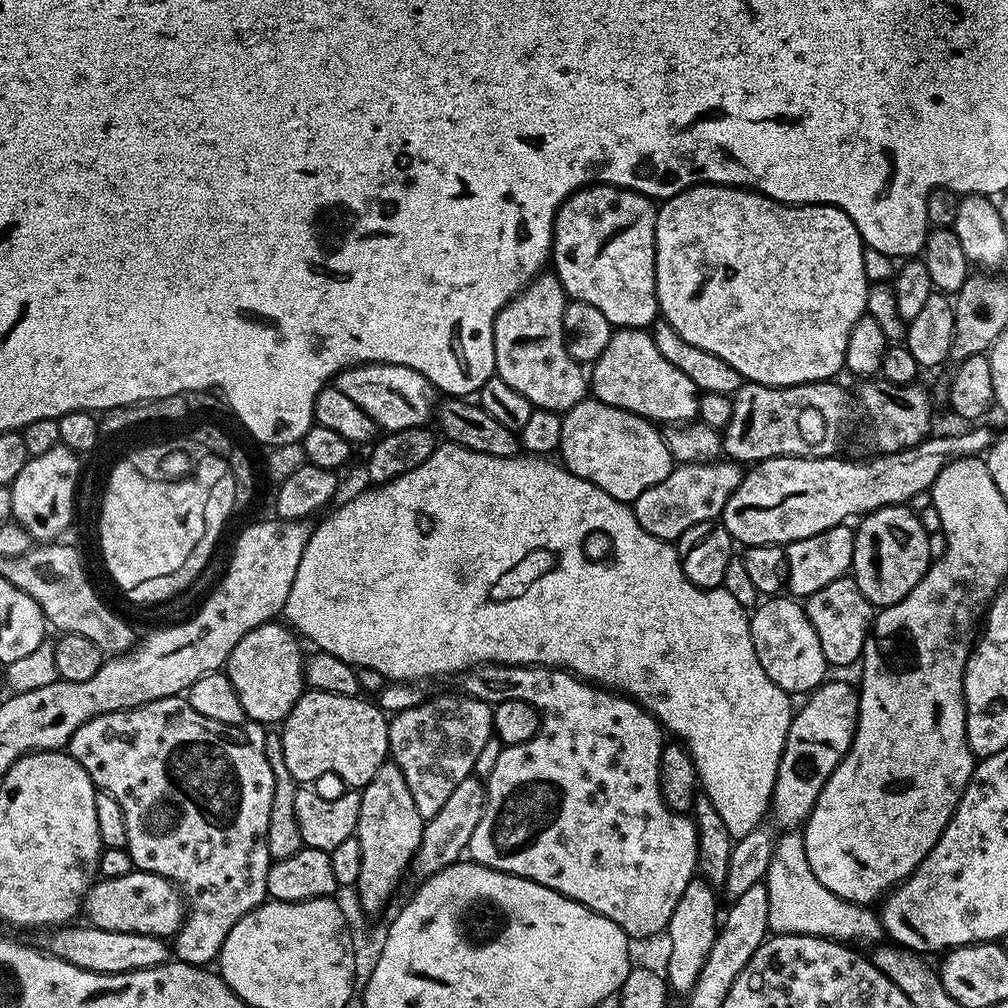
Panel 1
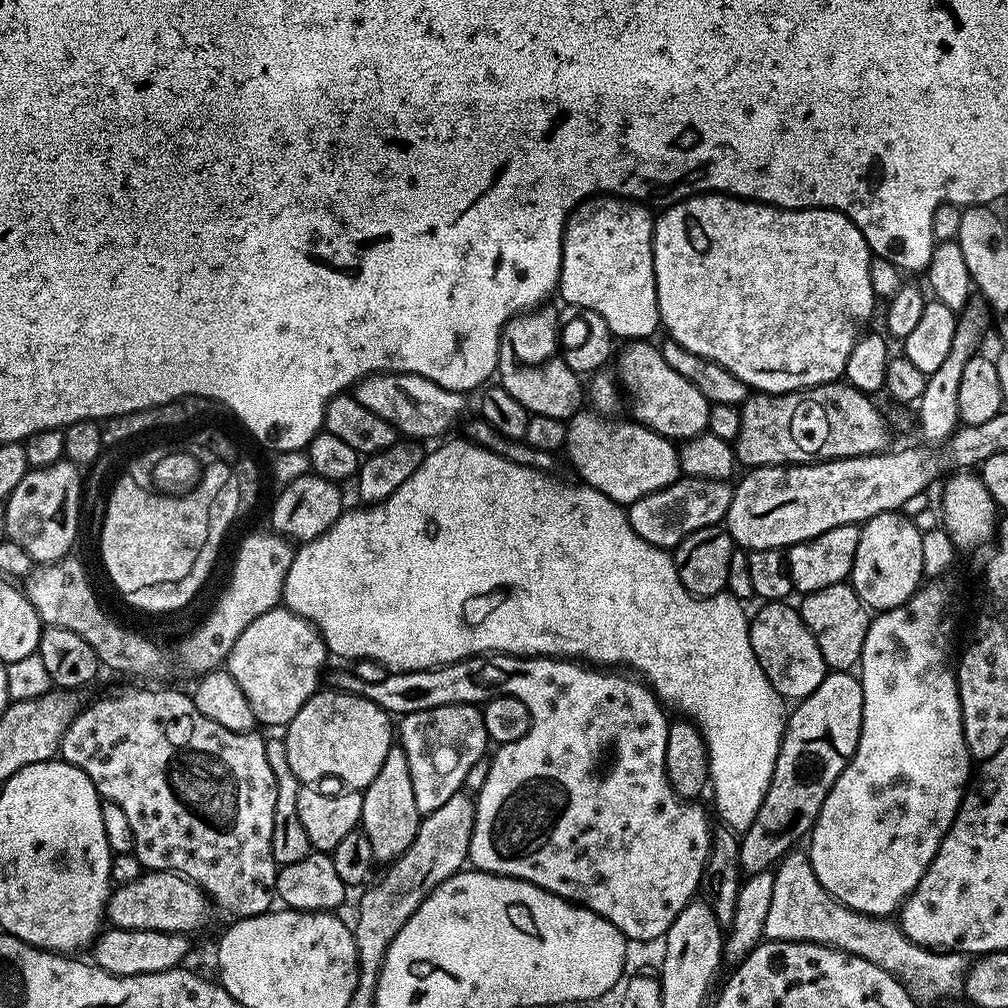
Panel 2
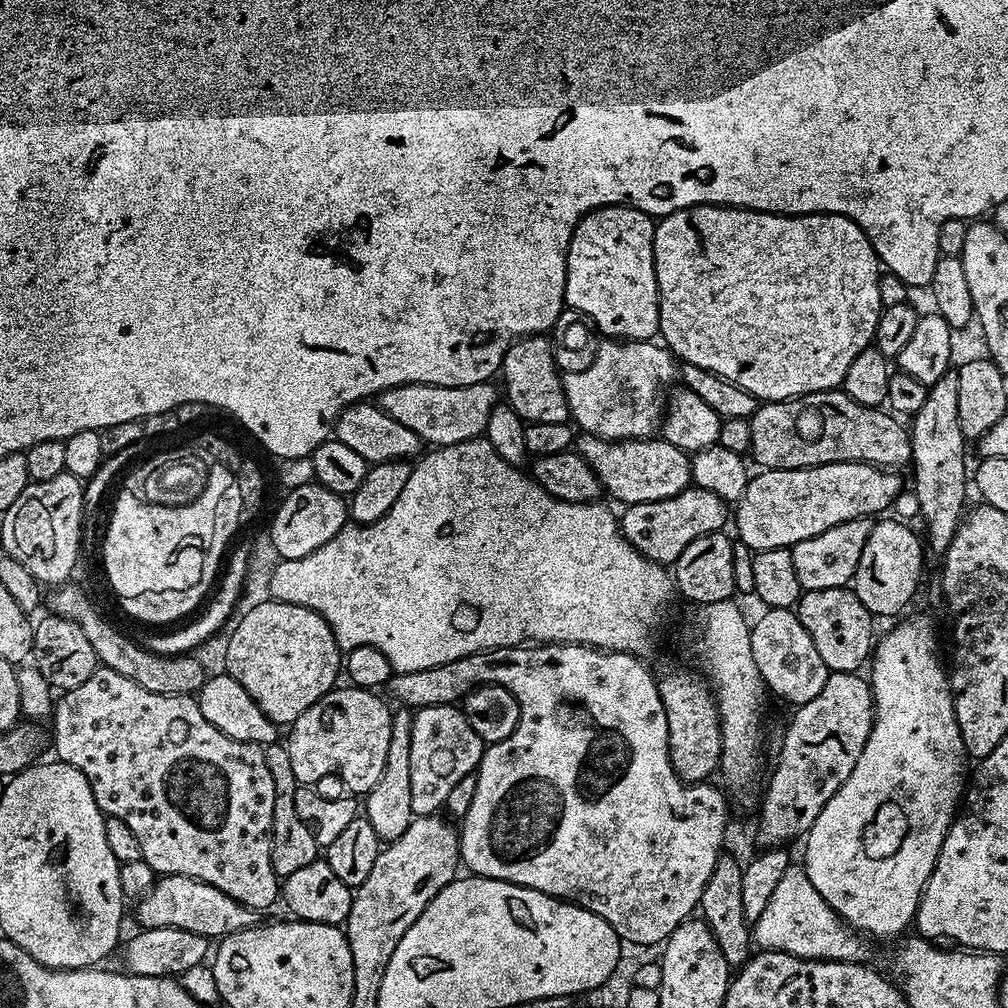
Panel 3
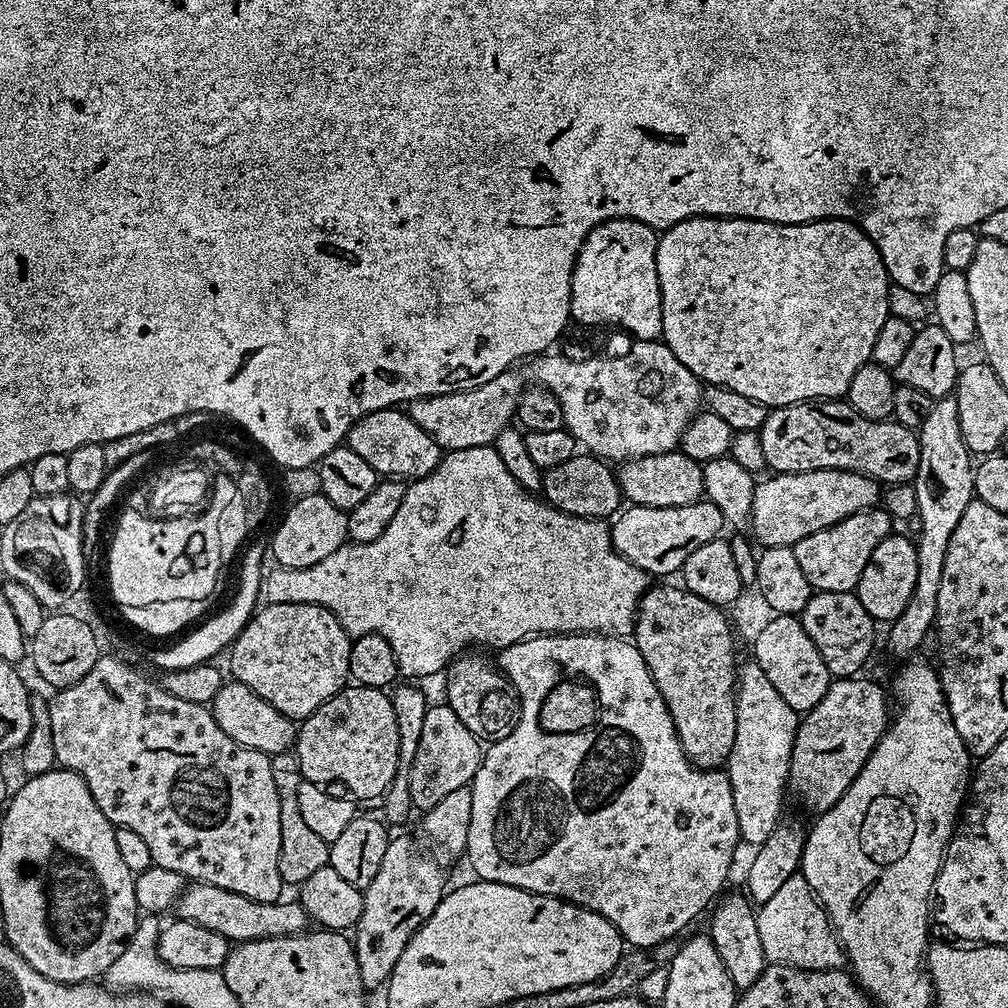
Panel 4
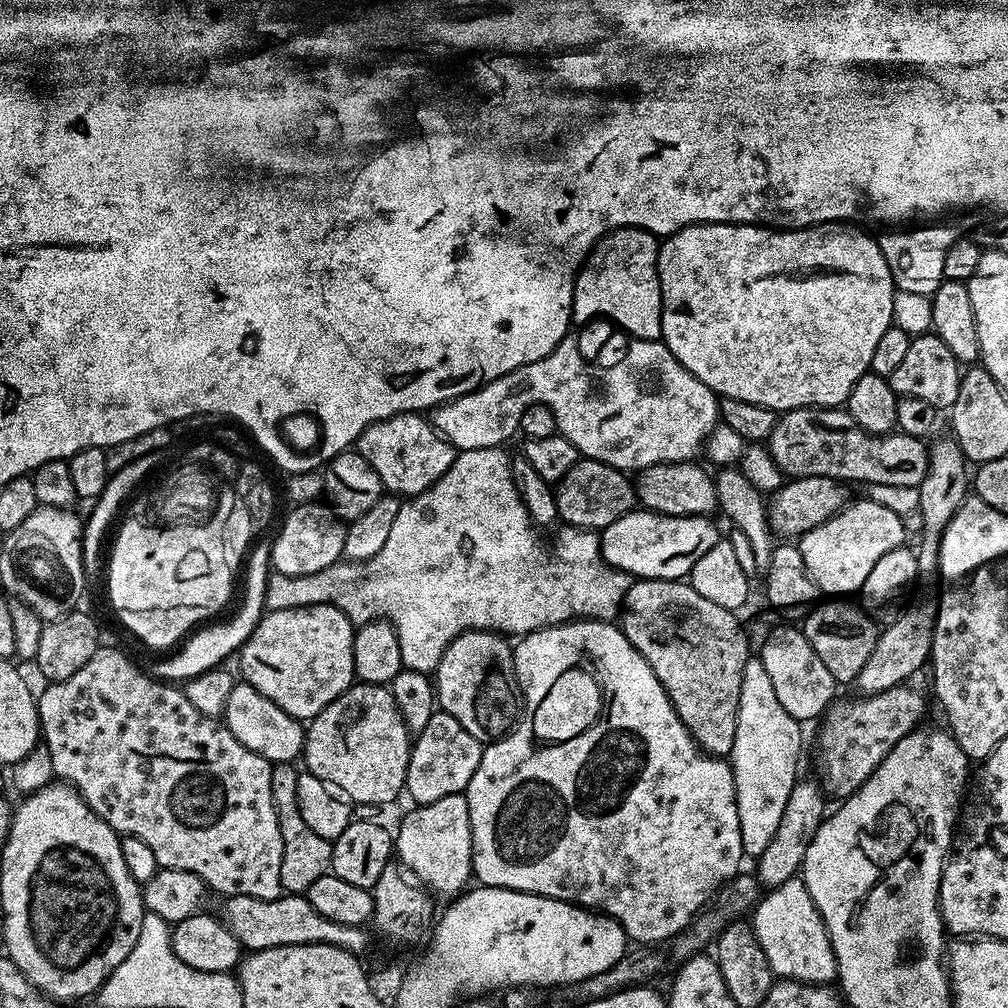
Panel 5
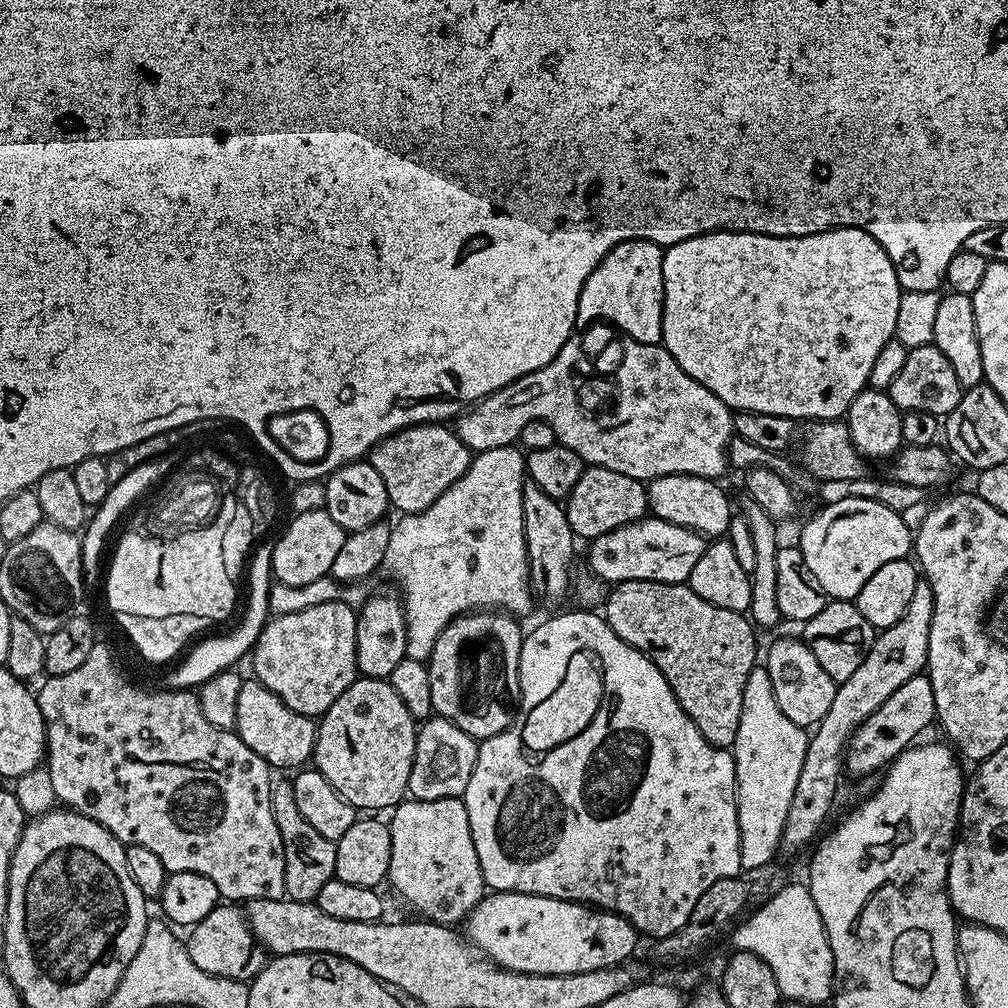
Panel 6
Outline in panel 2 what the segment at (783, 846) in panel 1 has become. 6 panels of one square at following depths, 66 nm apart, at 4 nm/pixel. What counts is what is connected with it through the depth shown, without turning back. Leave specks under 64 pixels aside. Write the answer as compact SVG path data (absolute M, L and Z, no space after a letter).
M800 850L789 852L775 865L774 895L766 913L763 939L825 944L828 948L849 952L851 956L866 958L866 962L874 962L874 966L895 976L917 1002L952 996L964 986L966 960L961 953L923 948L906 938L899 923L847 908L825 890L822 882L818 882L814 866Z

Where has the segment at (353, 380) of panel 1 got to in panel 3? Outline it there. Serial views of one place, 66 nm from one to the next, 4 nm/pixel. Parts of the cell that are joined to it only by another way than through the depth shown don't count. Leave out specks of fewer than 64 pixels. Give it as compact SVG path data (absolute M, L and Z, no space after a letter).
M485 382L474 386L430 386L429 384L403 384L379 393L378 407L390 418L402 422L406 430L414 430L428 446L450 446L458 442L475 440L488 431L490 414L498 403L495 383Z

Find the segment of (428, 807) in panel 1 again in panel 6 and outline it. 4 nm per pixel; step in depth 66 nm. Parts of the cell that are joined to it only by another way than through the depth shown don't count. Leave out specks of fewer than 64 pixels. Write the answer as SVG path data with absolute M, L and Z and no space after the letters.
M431 715L419 725L414 750L414 766L410 770L407 795L414 800L437 800L438 798L463 797L466 782L474 774L477 741L454 722L438 715Z

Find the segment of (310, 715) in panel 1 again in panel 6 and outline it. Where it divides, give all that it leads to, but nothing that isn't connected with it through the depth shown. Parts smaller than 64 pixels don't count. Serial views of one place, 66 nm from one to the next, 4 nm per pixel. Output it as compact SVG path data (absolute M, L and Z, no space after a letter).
M373 676L357 678L319 717L311 763L317 772L323 774L326 782L330 782L330 786L334 786L334 790L338 790L338 794L342 794L342 798L346 798L346 802L358 810L391 810L405 799L408 790L410 770L414 766L417 731L417 720L411 716L387 679L375 680Z

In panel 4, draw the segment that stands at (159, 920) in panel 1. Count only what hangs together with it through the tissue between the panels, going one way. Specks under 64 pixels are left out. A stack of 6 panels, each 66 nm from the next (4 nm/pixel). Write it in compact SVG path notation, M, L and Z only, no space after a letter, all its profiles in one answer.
M192 882L180 893L174 905L174 912L179 919L206 926L222 934L229 942L278 938L279 936L296 936L309 927L310 921L303 906L295 899L278 899L274 902L254 902L234 894L234 890L222 890L222 886L210 886Z

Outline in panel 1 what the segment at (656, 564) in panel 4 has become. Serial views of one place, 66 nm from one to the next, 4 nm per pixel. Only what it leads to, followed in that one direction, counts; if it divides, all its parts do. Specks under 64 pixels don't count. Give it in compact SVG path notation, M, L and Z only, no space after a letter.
M727 458L710 464L676 464L662 482L650 486L650 490L642 490L634 501L634 511L642 530L654 538L675 542L690 530L690 526L723 517L726 502L730 502L730 494L738 490L744 473L745 469L739 463Z

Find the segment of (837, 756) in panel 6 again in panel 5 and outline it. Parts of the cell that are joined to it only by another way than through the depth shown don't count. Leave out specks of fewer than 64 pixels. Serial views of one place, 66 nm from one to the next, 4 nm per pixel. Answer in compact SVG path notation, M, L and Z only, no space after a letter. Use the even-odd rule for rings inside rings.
M955 439L940 440L928 450L928 469L926 478L922 478L920 487L915 493L920 503L920 520L924 523L924 533L920 536L920 548L916 552L916 575L918 583L912 601L889 622L879 629L874 650L870 650L870 658L866 658L866 666L856 676L855 687L861 688L861 693L871 694L890 690L896 685L911 681L911 676L920 667L929 663L932 654L932 639L934 626L938 618L940 605L940 589L938 573L940 563L940 536L946 530L950 518L962 506L962 502L970 492L970 468L964 458L964 451L958 447ZM968 468L969 472L968 472ZM920 584L920 585L919 585ZM797 779L794 790L790 790L786 810L782 810L782 822L778 822L774 838L770 838L770 846L766 846L766 850L762 850L762 854L755 861L754 875L765 889L774 889L782 882L793 879L801 871L806 850L810 842L814 842L814 834L825 818L826 793L815 779L812 780Z

